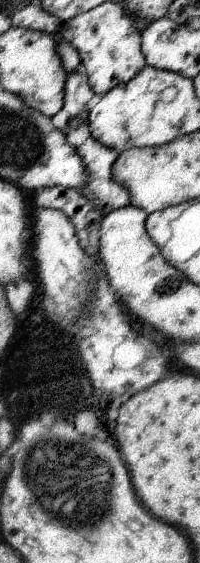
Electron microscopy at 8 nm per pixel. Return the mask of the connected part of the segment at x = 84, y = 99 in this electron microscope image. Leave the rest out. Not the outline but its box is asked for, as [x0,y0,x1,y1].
[63,69,95,119]

